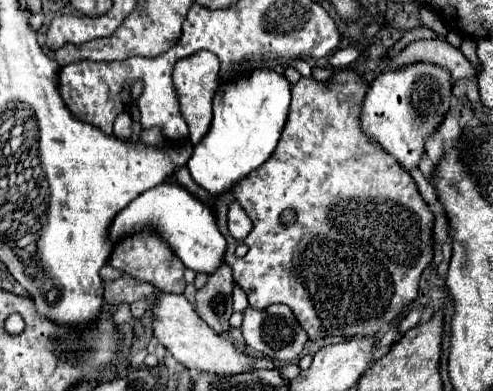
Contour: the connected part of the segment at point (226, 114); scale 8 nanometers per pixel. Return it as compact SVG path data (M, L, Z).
M253 69L231 83L221 83L212 102L213 119L209 133L194 146L193 153L187 162L193 180L214 196L231 191L235 183L255 171L265 159L275 151L275 145L281 137L283 125L289 113L289 81L277 73L267 69Z

